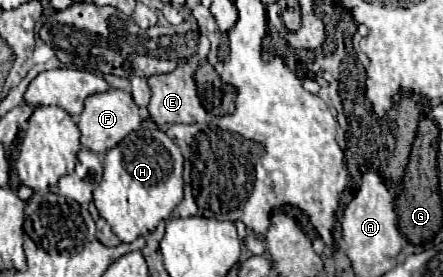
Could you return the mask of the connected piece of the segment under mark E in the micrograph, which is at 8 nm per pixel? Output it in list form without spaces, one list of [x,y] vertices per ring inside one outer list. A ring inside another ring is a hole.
[[[182,67],[166,75],[154,75],[148,79],[152,99],[148,105],[150,117],[158,127],[174,123],[206,123],[212,115],[202,107],[194,77]]]

